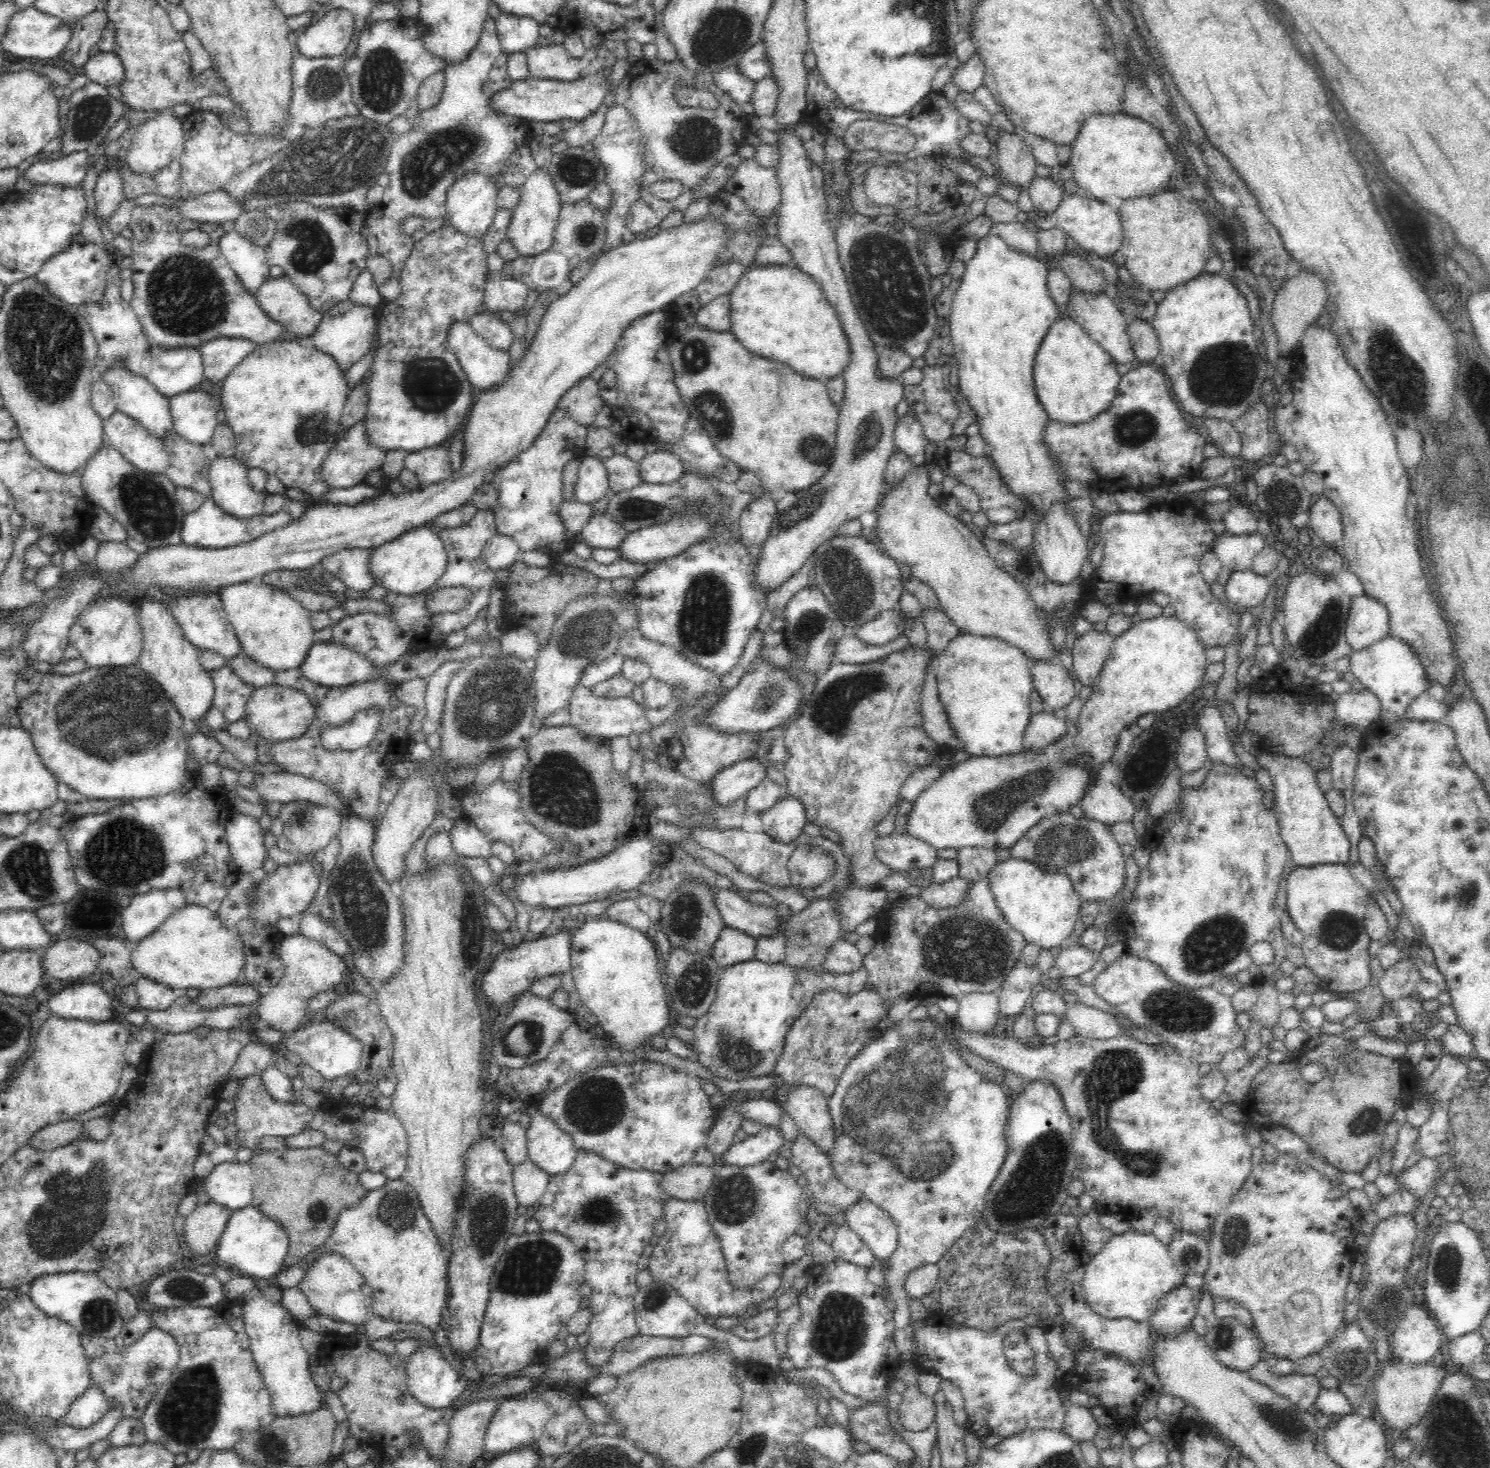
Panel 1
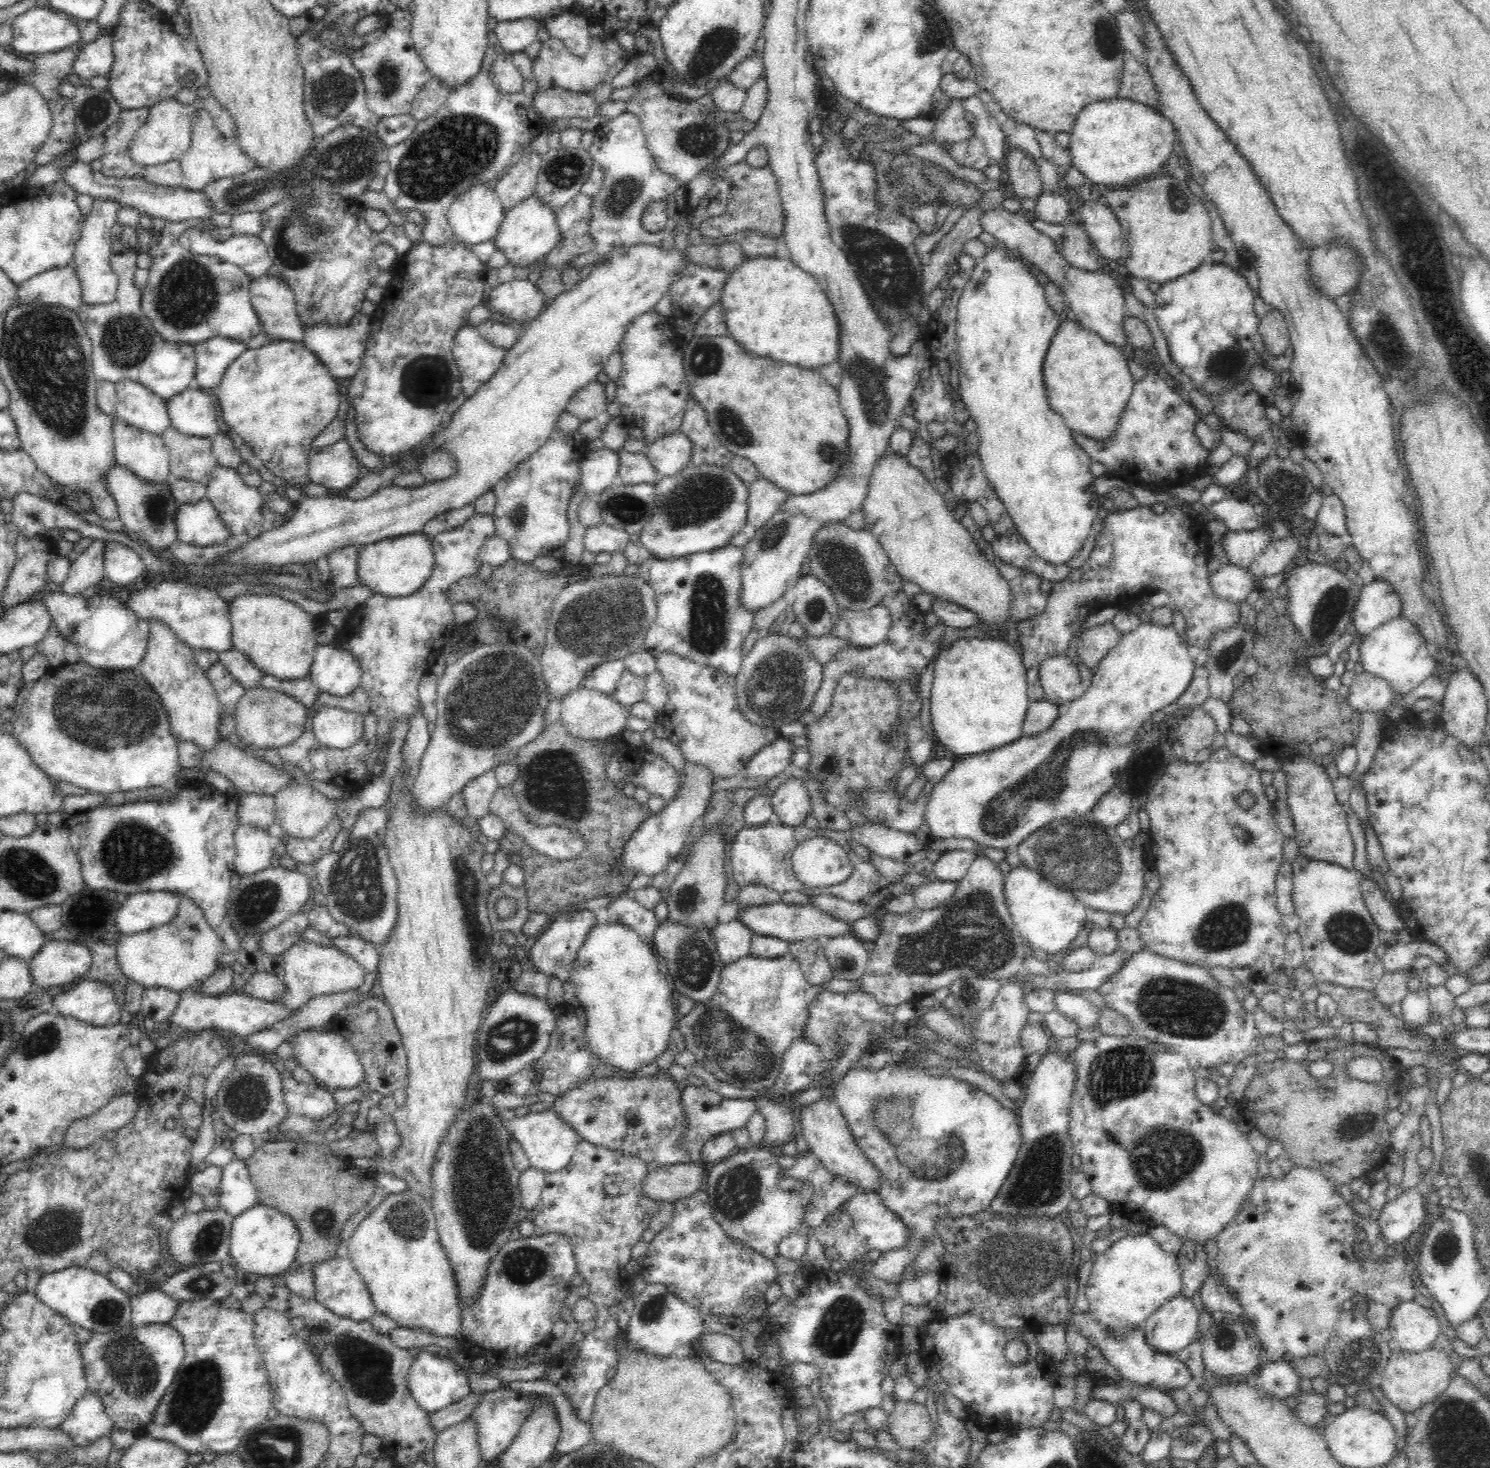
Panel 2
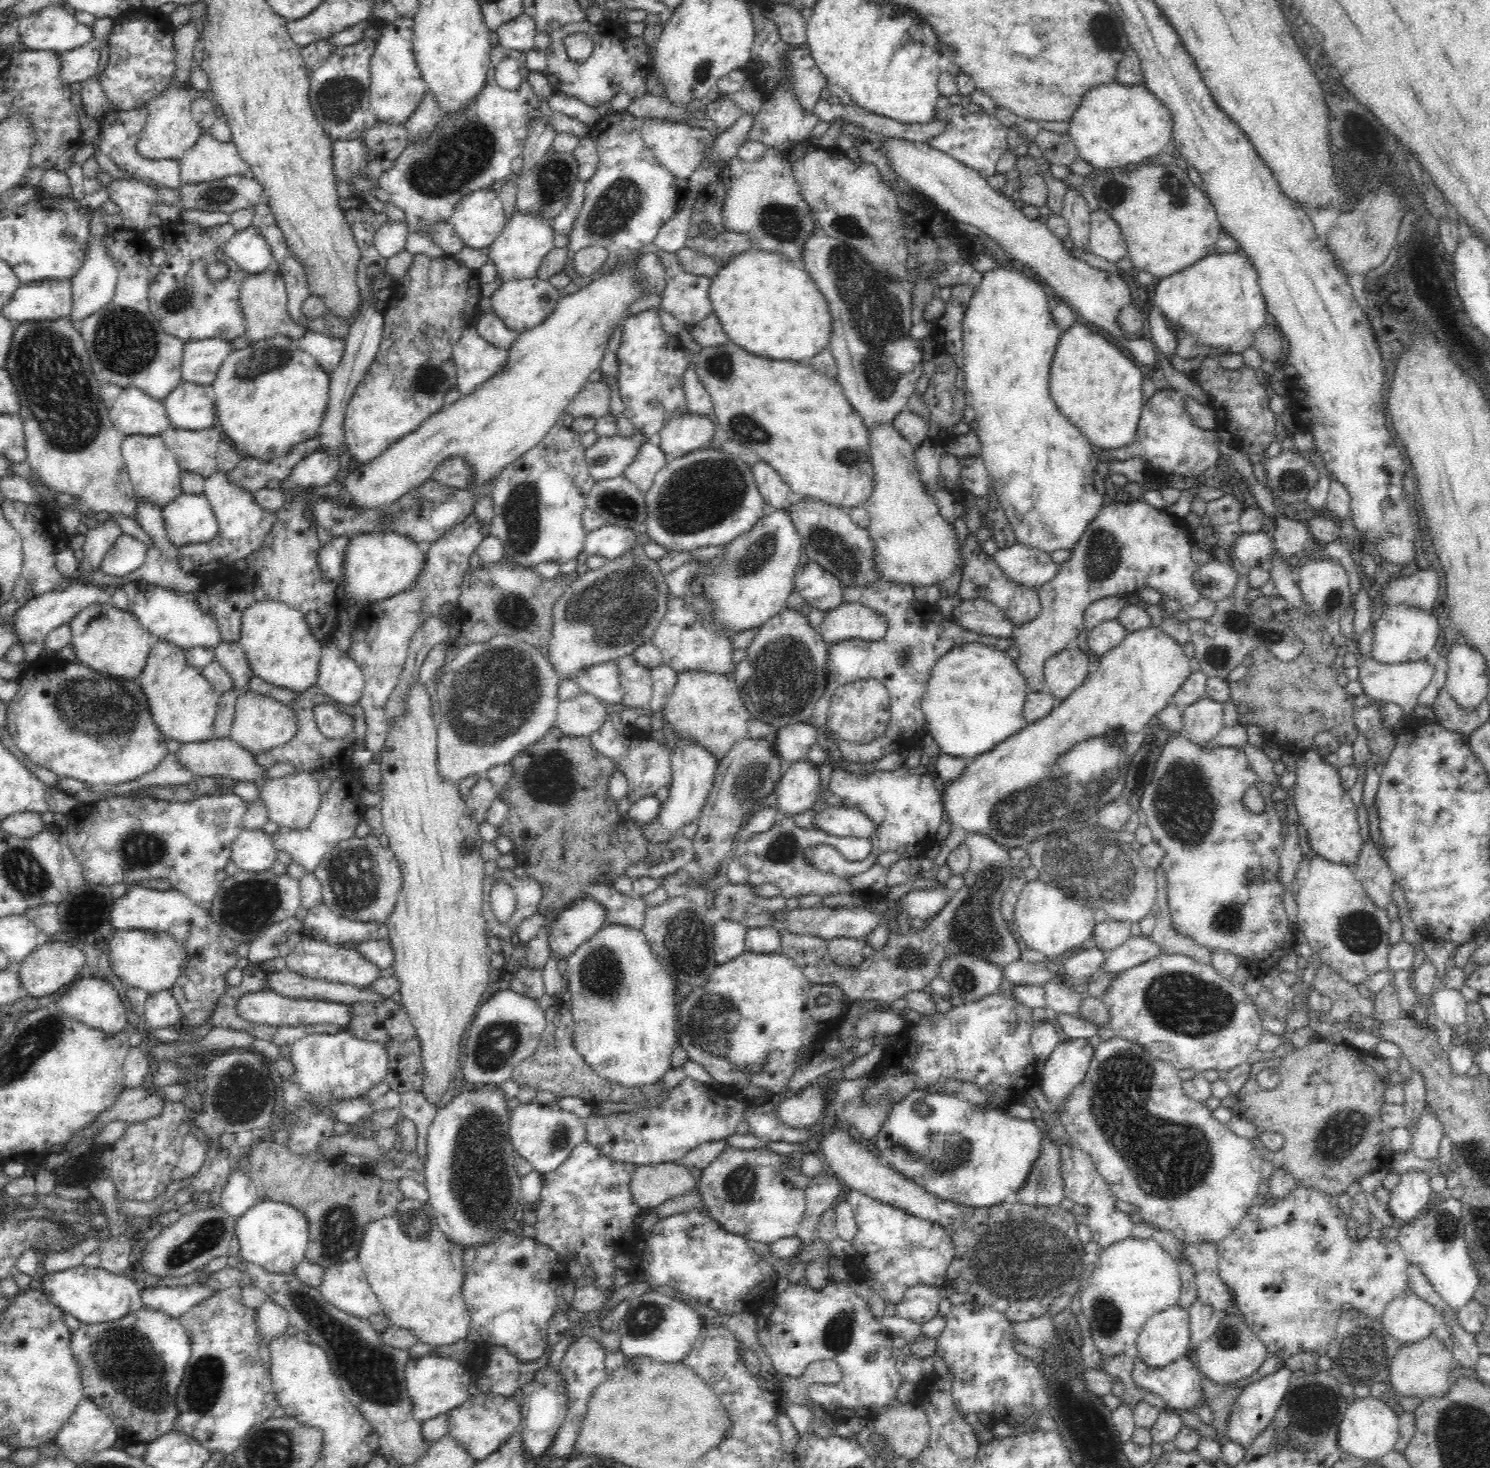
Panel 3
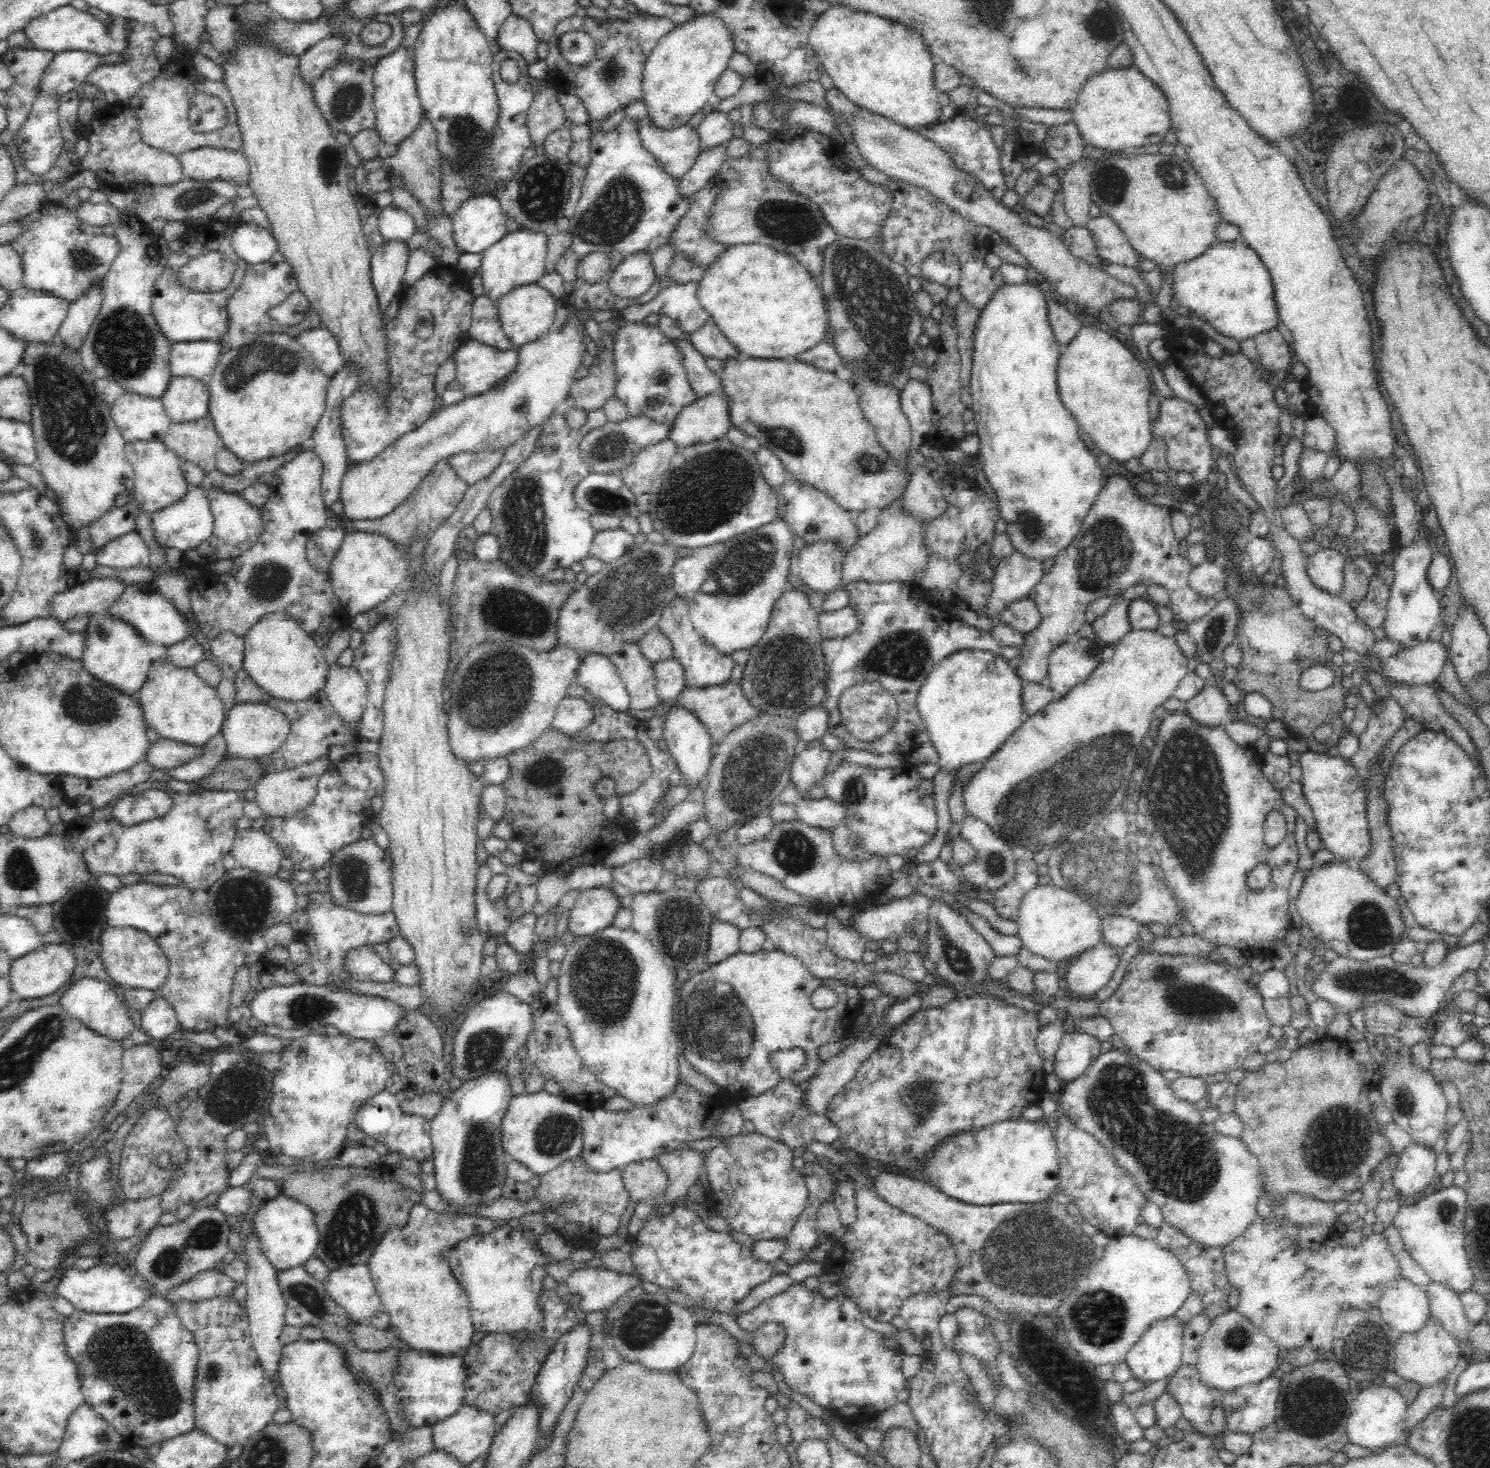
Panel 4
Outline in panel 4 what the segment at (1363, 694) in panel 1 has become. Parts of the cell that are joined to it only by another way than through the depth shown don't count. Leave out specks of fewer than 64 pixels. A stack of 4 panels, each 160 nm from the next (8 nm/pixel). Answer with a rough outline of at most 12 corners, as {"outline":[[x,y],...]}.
{"outline":[[1426,639],[1384,660],[1396,681],[1434,683],[1450,662],[1440,640]]}

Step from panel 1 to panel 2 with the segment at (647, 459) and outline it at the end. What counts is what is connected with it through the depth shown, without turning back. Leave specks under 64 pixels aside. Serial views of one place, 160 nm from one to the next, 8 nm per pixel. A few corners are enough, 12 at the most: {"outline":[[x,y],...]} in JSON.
{"outline":[[680,428],[647,444],[660,476],[692,462],[692,439]]}

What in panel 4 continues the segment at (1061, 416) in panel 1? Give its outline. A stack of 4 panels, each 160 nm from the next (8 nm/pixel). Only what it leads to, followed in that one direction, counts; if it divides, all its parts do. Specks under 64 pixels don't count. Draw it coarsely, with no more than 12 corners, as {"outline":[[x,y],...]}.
{"outline":[[1082,327],[1059,359],[1077,425],[1119,465],[1154,439],[1150,375]]}

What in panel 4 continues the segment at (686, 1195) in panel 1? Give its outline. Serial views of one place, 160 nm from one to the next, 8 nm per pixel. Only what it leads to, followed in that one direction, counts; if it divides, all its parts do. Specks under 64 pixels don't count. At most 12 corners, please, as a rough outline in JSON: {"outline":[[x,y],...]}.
{"outline":[[653,1158],[629,1162],[620,1174],[630,1199],[650,1202],[667,1185]]}

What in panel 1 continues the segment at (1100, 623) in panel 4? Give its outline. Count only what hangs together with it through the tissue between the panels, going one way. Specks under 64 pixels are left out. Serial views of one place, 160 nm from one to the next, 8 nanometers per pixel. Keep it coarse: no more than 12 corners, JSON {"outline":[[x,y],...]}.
{"outline":[[1094,628],[1076,638],[1073,672],[1092,686],[1115,636]]}

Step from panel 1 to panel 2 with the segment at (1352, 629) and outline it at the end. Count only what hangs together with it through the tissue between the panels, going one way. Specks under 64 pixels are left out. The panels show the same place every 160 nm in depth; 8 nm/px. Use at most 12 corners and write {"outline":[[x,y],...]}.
{"outline":[[1390,581],[1361,584],[1353,617],[1357,641],[1401,616]]}

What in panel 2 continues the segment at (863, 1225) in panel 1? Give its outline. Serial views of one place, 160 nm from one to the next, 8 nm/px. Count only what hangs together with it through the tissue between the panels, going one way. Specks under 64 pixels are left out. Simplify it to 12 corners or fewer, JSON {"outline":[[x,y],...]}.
{"outline":[[858,1190],[844,1203],[868,1250],[902,1250],[912,1227],[880,1195]]}

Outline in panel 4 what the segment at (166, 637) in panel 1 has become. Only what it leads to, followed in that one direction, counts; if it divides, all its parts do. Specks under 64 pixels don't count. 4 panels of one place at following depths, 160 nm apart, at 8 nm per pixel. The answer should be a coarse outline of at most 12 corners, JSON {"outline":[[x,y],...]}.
{"outline":[[154,660],[138,703],[162,738],[201,748],[224,703],[191,668]]}

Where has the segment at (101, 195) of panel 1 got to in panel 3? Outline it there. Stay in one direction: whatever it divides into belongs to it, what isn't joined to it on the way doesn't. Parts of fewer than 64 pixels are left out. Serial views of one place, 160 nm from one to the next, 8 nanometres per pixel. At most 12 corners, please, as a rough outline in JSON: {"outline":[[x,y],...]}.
{"outline":[[91,211],[88,258],[70,280],[67,318],[83,324],[112,300],[117,270],[103,249]]}

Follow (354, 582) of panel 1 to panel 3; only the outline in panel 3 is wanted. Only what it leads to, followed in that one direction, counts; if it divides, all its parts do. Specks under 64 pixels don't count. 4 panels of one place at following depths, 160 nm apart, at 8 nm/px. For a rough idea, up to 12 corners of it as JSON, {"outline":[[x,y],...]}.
{"outline":[[332,535],[317,548],[317,570],[340,583],[349,536]]}

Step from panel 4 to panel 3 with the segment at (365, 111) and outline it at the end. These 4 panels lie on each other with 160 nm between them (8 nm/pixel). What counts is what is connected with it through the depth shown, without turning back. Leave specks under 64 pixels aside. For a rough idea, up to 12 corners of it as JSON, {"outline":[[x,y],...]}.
{"outline":[[374,39],[308,67],[310,104],[330,139],[378,124],[370,106]]}

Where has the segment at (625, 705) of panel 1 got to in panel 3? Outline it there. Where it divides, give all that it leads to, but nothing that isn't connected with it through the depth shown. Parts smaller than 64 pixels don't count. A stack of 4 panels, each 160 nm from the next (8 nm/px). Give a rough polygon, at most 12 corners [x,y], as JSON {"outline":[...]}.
{"outline":[[579,692],[559,702],[555,726],[588,737],[604,722],[604,702]]}

